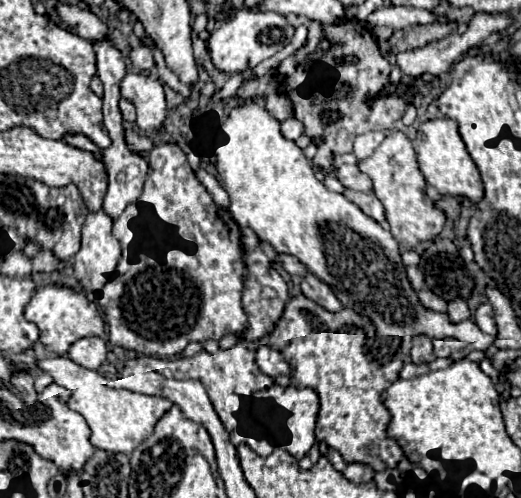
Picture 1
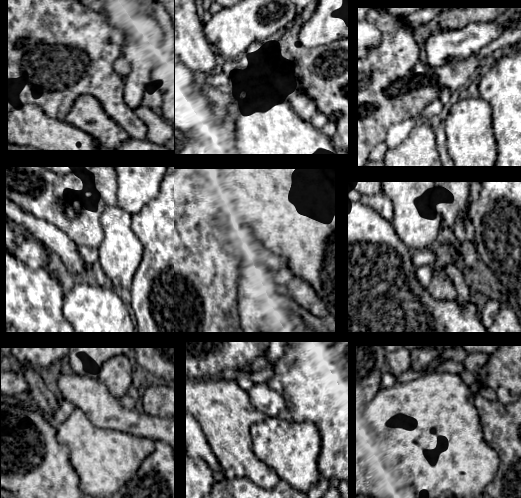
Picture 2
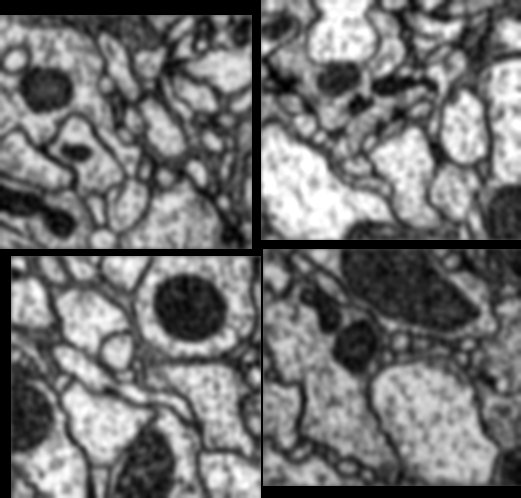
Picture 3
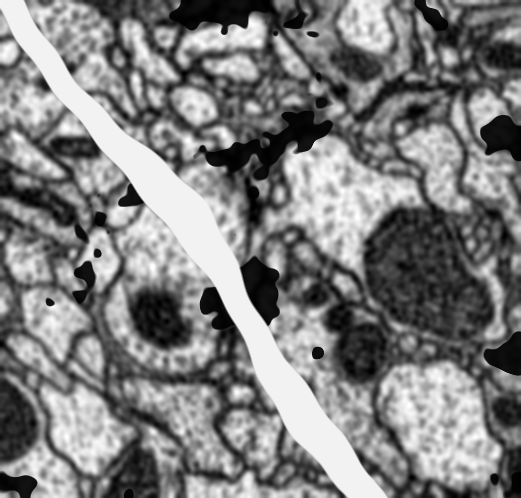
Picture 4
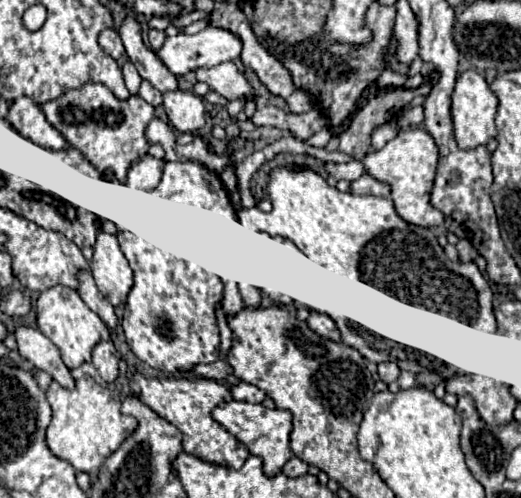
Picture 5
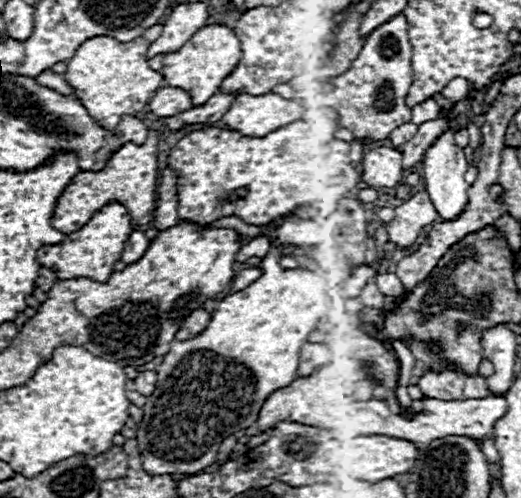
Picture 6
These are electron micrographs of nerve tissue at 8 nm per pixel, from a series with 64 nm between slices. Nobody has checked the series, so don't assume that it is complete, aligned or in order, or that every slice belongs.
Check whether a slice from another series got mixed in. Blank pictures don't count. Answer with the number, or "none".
none

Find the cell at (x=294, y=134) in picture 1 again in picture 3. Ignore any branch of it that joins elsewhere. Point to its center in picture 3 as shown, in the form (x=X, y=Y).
(x=307, y=123)

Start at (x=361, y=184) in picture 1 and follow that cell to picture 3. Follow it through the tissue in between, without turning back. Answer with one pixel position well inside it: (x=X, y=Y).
(x=360, y=166)

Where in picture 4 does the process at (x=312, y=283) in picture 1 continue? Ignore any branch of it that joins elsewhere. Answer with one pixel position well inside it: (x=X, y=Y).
(x=349, y=290)

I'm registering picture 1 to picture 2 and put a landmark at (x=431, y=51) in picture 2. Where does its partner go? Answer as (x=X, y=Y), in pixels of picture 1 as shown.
(x=397, y=64)

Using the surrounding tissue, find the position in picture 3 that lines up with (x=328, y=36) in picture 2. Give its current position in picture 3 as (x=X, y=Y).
(x=340, y=55)

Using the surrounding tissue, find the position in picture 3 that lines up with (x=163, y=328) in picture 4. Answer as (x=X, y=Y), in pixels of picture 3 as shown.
(x=191, y=317)

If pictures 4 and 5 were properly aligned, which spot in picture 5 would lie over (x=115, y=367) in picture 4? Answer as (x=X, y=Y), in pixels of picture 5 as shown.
(x=124, y=368)

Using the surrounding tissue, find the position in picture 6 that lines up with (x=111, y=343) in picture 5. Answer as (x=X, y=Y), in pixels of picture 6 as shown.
(x=189, y=108)

